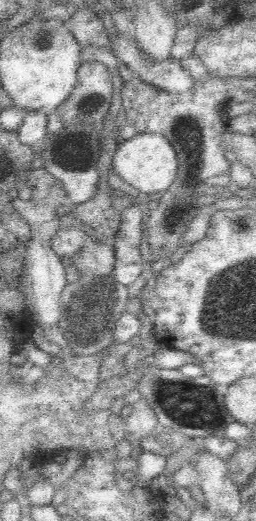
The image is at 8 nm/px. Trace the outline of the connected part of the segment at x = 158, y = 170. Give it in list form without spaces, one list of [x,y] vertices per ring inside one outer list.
[[[141,133],[129,141],[121,141],[113,157],[113,171],[125,181],[125,189],[133,191],[139,199],[143,195],[161,197],[177,179],[177,169],[177,151],[173,143],[169,143],[169,139],[161,133]]]

